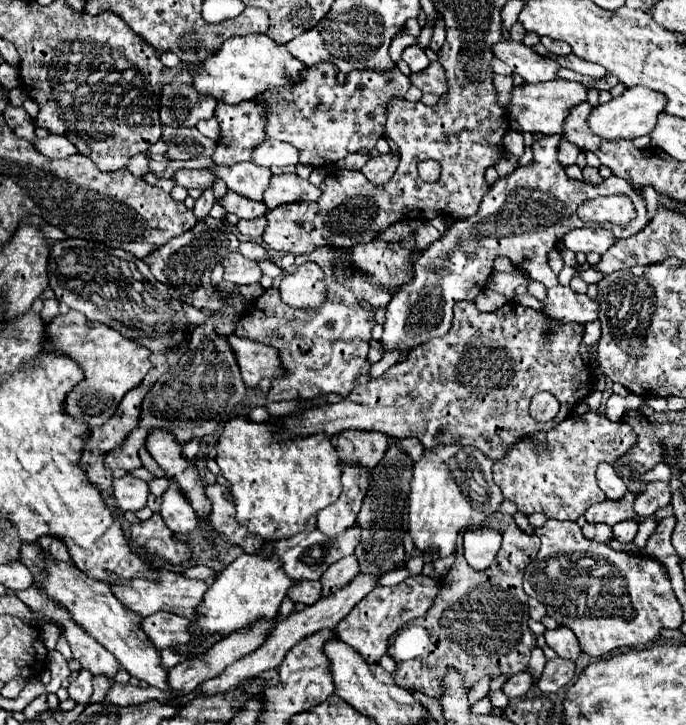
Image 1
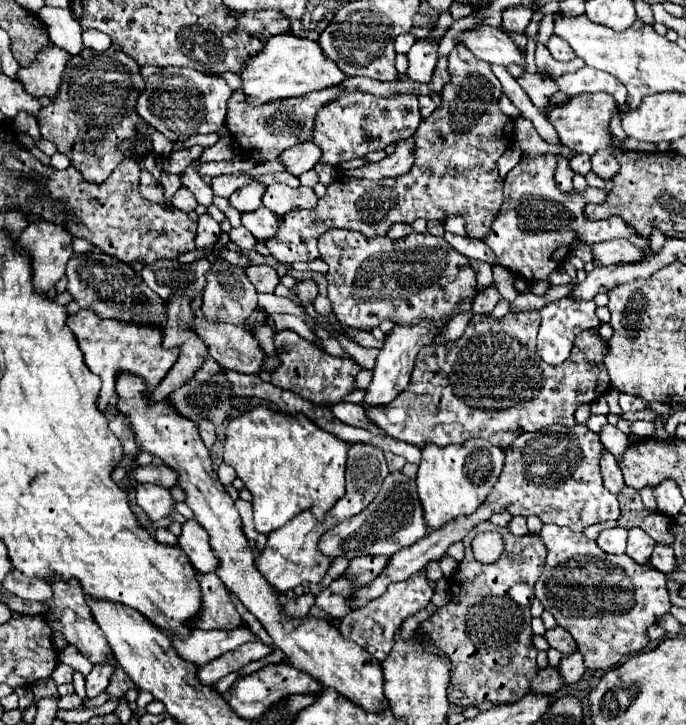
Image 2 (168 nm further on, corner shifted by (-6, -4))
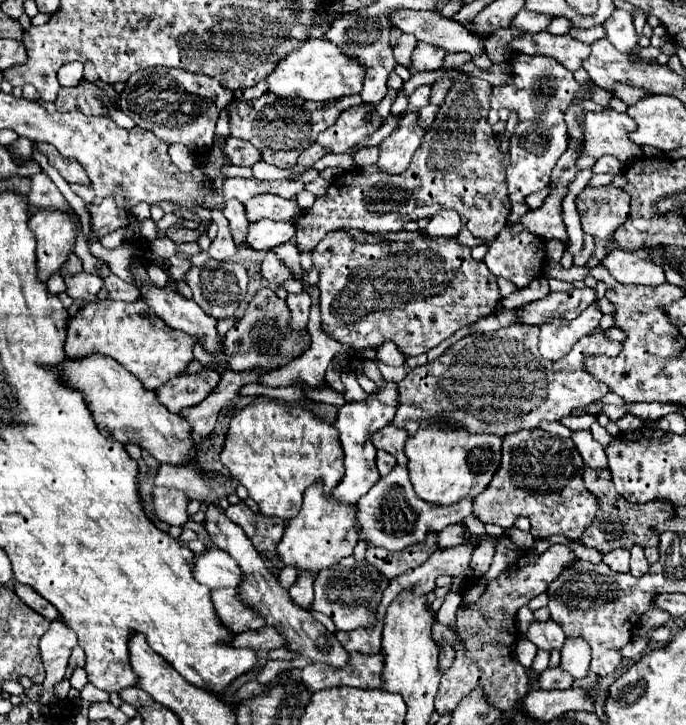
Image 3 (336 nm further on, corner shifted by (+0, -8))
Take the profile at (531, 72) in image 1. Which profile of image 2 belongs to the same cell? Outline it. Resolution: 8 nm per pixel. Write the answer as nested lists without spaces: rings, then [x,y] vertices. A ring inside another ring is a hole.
[[[477,25],[471,31],[463,31],[457,37],[457,43],[463,43],[473,51],[477,59],[483,59],[491,65],[521,65],[525,69],[525,51],[511,41],[511,37],[495,27]]]

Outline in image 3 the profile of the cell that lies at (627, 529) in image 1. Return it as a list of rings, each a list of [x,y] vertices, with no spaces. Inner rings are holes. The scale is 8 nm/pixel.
[[[635,545],[635,547],[631,549],[631,575],[641,577],[641,575],[645,575],[647,571],[649,571],[649,563],[647,563],[647,559],[645,559],[645,555],[643,555],[643,549],[641,549],[639,545]]]

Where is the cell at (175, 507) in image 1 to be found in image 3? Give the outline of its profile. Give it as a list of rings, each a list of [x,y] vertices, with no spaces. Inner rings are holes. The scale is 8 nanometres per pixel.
[[[209,549],[207,553],[199,555],[193,567],[193,575],[199,583],[211,589],[239,587],[243,579],[243,573],[237,561],[221,549]]]

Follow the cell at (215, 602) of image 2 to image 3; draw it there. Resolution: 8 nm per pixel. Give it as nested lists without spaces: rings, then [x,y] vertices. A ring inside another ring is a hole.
[[[215,589],[211,593],[213,605],[217,609],[217,615],[225,623],[227,629],[233,633],[243,633],[243,631],[253,631],[265,627],[265,619],[251,609],[247,603],[241,601],[239,589]]]

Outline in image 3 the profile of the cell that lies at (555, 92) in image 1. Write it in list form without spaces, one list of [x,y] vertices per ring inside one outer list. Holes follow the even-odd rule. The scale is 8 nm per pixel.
[[[605,109],[601,113],[587,113],[583,119],[585,141],[579,149],[581,155],[591,155],[595,159],[603,155],[613,155],[623,165],[641,159],[641,147],[629,141],[629,133],[637,127],[627,113]]]

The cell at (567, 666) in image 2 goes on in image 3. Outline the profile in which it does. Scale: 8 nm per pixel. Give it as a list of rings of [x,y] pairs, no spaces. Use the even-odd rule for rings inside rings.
[[[567,637],[561,647],[561,655],[561,669],[569,671],[575,679],[583,679],[587,675],[591,663],[591,649],[587,641],[581,641],[581,637]]]

